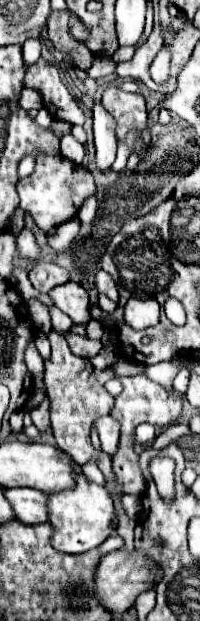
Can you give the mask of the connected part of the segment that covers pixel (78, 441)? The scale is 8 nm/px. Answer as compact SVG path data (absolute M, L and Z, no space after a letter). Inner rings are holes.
M51 307L49 309L51 313L51 333L47 335L49 341L51 341L51 359L45 363L45 387L47 387L47 397L51 401L51 429L53 429L53 437L57 441L57 447L67 453L77 465L85 465L87 461L95 459L99 469L103 471L105 479L107 479L107 489L111 493L115 493L115 509L118 514L119 522L117 528L117 534L124 540L124 548L131 552L134 550L134 528L136 519L129 518L121 504L121 489L115 487L115 481L113 481L113 471L111 471L111 457L107 453L101 453L93 447L91 439L89 439L89 429L91 429L91 423L101 417L101 415L107 415L111 411L111 405L113 405L113 397L105 391L105 387L95 379L93 375L93 367L87 359L81 359L81 357L75 357L65 341L65 333L73 327L73 321L63 313L59 311L57 307Z

